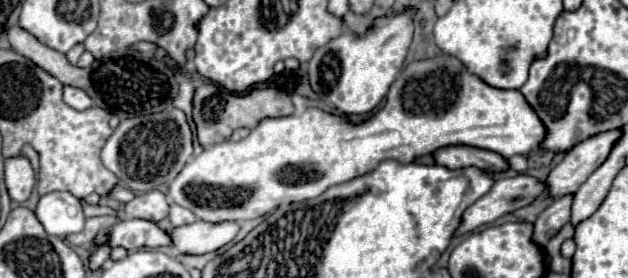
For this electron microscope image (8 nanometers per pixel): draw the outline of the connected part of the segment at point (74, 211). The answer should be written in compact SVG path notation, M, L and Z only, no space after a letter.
M67 191L47 193L39 199L35 209L37 219L49 235L67 237L71 233L81 233L85 225L85 213L81 201Z

